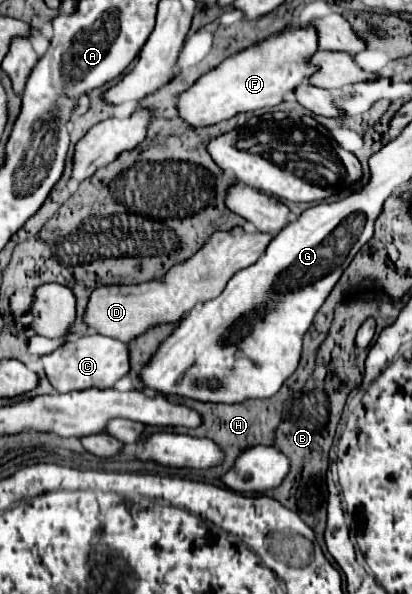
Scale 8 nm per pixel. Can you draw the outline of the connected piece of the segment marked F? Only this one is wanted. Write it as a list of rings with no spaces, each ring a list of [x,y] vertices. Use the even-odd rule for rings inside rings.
[[[292,23],[262,45],[248,47],[228,57],[218,67],[202,75],[190,89],[182,91],[176,101],[178,115],[190,127],[208,127],[232,119],[238,113],[276,107],[284,101],[286,93],[304,83],[308,75],[316,71],[316,67],[308,63],[310,55],[316,51],[316,31],[312,31],[312,27],[298,27],[298,23]]]

